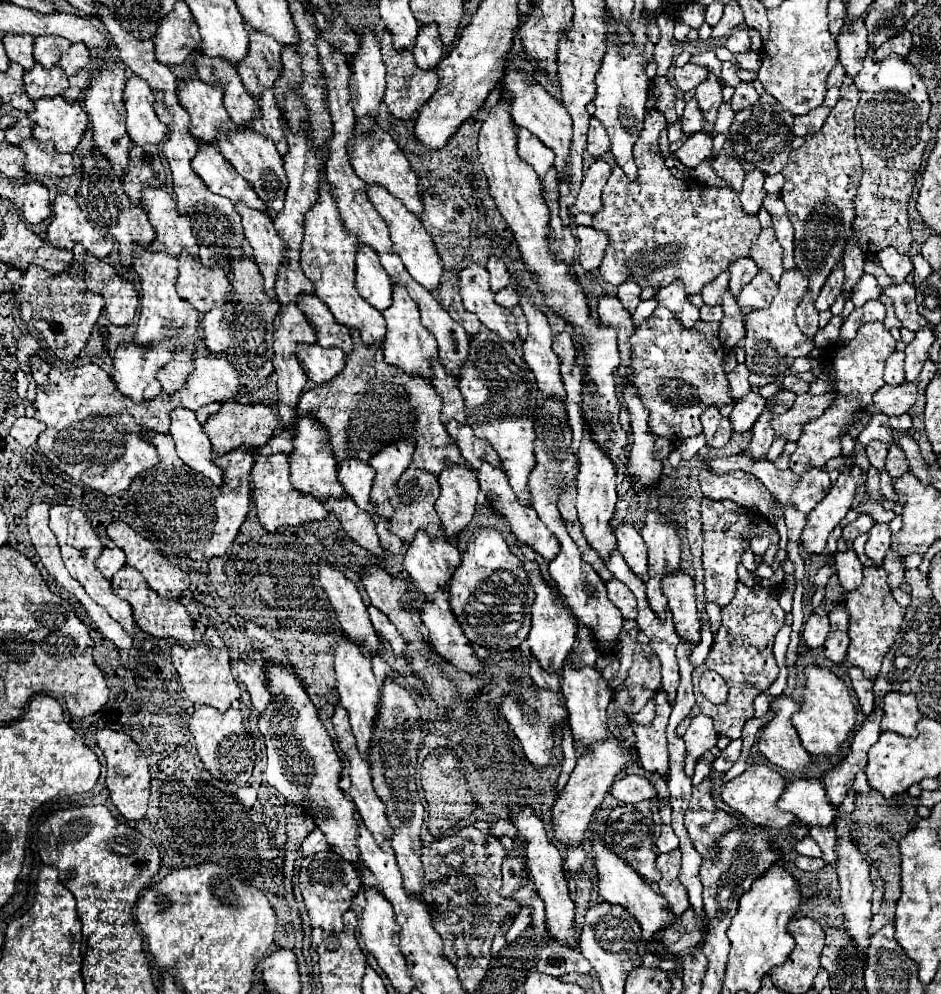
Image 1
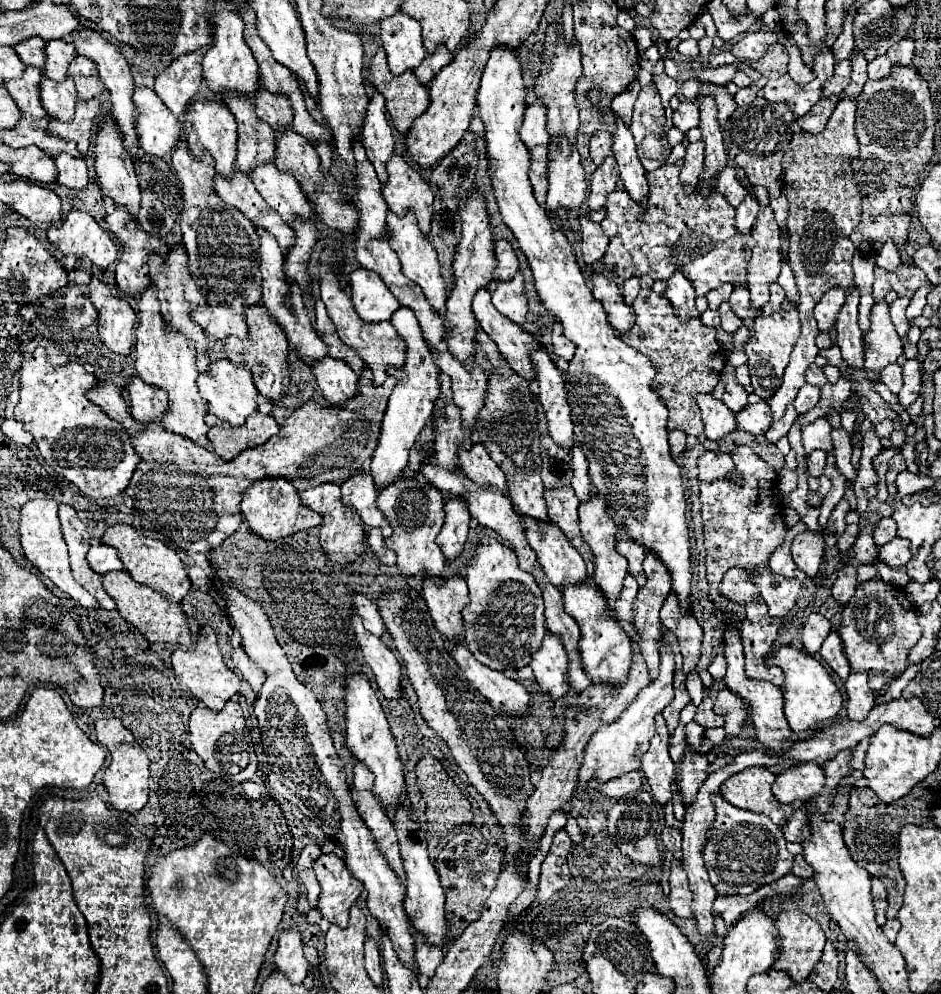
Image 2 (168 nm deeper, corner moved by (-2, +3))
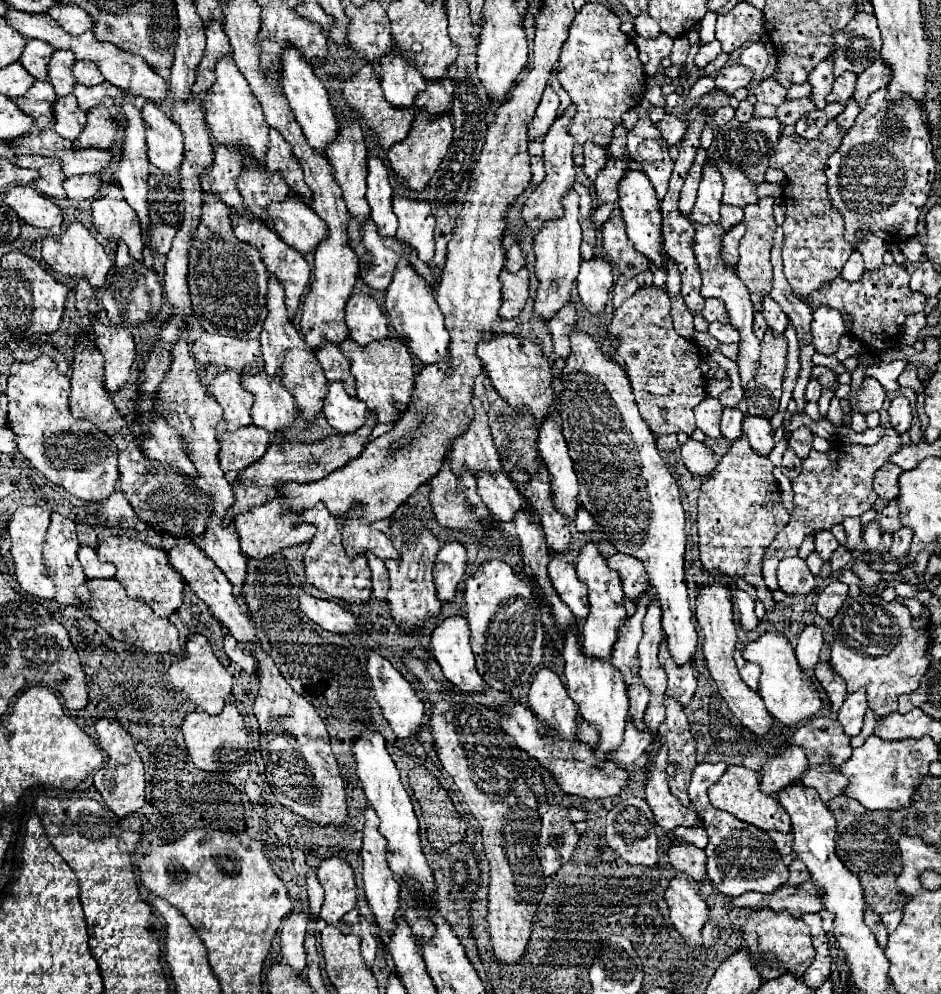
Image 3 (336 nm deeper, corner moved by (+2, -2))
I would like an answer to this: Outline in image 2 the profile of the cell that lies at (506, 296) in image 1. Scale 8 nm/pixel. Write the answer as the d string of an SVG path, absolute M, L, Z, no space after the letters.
M516 272L516 276L504 284L498 284L492 292L492 304L496 310L504 316L508 316L512 322L522 326L526 322L526 310L528 300L525 289L522 286L522 274Z

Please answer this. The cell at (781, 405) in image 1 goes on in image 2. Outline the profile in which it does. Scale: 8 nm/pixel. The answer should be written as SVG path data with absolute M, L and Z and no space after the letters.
M804 384L794 400L794 408L798 414L808 412L810 408L814 408L820 400L820 386L812 386L812 384Z

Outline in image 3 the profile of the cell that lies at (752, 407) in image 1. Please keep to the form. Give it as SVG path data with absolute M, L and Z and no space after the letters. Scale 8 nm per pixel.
M748 415L744 419L742 431L746 433L746 437L750 441L750 447L758 455L770 455L770 451L774 449L774 429L770 427L770 421L768 419Z

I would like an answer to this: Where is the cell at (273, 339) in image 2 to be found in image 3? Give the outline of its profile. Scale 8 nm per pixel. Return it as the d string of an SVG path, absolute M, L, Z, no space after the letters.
M264 371L256 377L244 373L242 385L254 395L252 419L256 427L268 433L282 433L294 423L296 403L284 385L280 385L280 377L268 377Z

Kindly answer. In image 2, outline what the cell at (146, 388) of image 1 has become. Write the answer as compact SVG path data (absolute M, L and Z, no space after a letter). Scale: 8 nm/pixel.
M134 374L128 384L128 398L130 398L130 408L132 408L132 416L138 422L154 422L160 420L160 416L166 412L168 408L168 398L166 392L158 386L150 386L146 384L138 374Z

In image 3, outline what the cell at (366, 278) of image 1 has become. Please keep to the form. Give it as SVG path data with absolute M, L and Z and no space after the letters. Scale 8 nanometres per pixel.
M352 295L346 303L344 321L350 331L350 339L358 347L366 347L372 341L388 337L388 317L384 307L380 307L370 295Z

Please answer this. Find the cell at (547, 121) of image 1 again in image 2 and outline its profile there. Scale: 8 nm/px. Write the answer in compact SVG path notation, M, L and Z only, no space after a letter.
M560 134L554 136L550 146L548 146L548 196L546 196L546 210L554 210L554 208L568 208L570 210L570 228L572 230L580 230L580 224L576 218L576 210L580 208L580 204L586 198L586 176L584 176L584 168L580 164L580 154L578 154L578 146L570 144L570 140Z

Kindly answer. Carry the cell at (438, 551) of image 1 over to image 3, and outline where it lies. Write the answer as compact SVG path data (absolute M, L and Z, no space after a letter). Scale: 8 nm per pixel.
M456 615L434 629L432 651L444 677L454 683L460 693L484 693L488 685L476 671L468 639L468 621L462 615Z

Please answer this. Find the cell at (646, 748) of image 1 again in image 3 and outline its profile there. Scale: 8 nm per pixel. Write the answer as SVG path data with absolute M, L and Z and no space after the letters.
M666 749L656 753L654 763L648 767L648 783L646 783L646 801L654 813L656 825L660 825L666 833L674 831L676 827L696 827L700 819L696 817L692 807L680 805L676 797L668 789L666 777Z

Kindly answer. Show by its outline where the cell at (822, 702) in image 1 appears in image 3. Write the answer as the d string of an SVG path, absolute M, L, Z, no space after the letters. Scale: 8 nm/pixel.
M766 631L756 641L748 641L742 647L742 655L746 661L756 663L762 669L758 693L764 699L766 709L772 717L776 717L784 725L792 725L792 723L800 723L804 719L810 719L812 715L816 715L820 711L822 701L816 693L816 687L810 681L808 673L798 667L794 647L790 645L790 641L784 635L780 635L778 631Z

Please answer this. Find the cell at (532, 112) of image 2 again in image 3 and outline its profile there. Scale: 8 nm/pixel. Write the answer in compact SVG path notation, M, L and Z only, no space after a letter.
M546 87L544 89L544 95L542 95L542 101L534 113L534 119L528 127L528 139L536 139L536 137L542 137L544 133L548 133L550 125L554 123L556 119L556 111L558 111L558 95L552 91L552 87Z

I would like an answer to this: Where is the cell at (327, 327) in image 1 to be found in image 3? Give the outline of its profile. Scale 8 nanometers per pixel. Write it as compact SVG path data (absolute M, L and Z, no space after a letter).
M324 345L324 349L320 349L320 353L316 353L316 359L318 359L320 367L324 369L328 383L342 381L348 395L356 397L356 379L350 373L350 361L342 355L338 345Z

